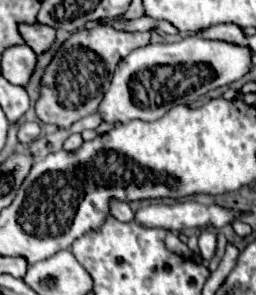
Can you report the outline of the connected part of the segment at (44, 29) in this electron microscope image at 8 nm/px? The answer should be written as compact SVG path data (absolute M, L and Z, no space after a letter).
M34 22L34 24L18 24L18 30L24 38L24 42L36 52L42 54L50 48L50 44L54 42L54 28L48 28L46 24Z

